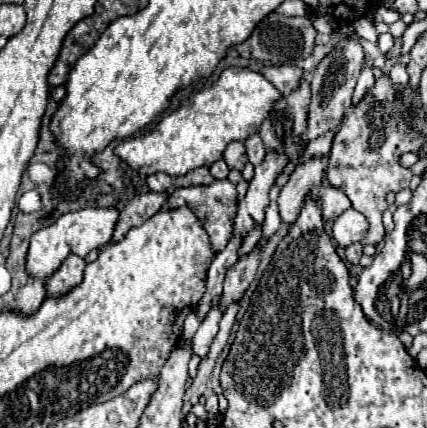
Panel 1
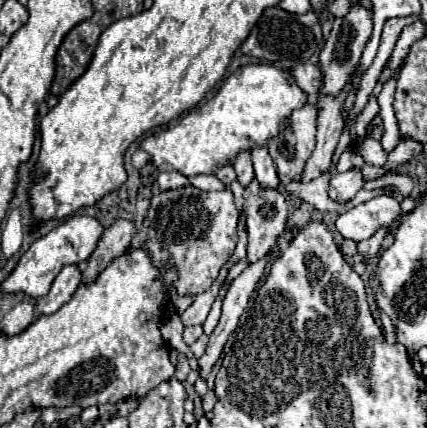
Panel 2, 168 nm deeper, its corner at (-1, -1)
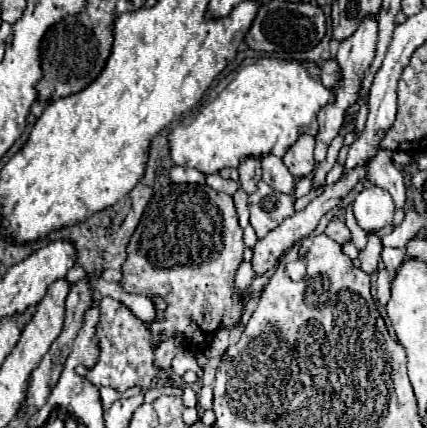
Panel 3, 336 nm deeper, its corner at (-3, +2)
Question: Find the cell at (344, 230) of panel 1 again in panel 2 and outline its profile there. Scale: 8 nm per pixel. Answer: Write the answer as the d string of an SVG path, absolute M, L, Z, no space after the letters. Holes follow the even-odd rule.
M388 195L360 203L336 219L336 229L352 241L370 239L380 227L388 227L400 215L400 203Z

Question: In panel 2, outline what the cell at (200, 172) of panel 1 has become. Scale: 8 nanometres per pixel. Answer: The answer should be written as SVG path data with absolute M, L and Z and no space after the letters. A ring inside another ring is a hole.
M194 175L190 177L190 183L202 191L220 191L226 189L226 185L216 175Z

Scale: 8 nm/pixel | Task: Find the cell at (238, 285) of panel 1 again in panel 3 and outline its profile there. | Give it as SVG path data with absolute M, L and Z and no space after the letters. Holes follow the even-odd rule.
M258 182L256 192L248 196L248 208L250 208L250 224L256 230L256 236L262 238L270 230L274 230L284 218L294 214L294 204L292 204L290 194L274 192L266 182Z

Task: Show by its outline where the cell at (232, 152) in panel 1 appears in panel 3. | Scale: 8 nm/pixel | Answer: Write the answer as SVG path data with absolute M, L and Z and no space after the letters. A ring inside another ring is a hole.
M256 156L246 158L246 160L238 166L238 172L240 172L240 186L244 188L244 192L252 194L252 192L256 190L256 182L262 178L260 158L256 158Z

